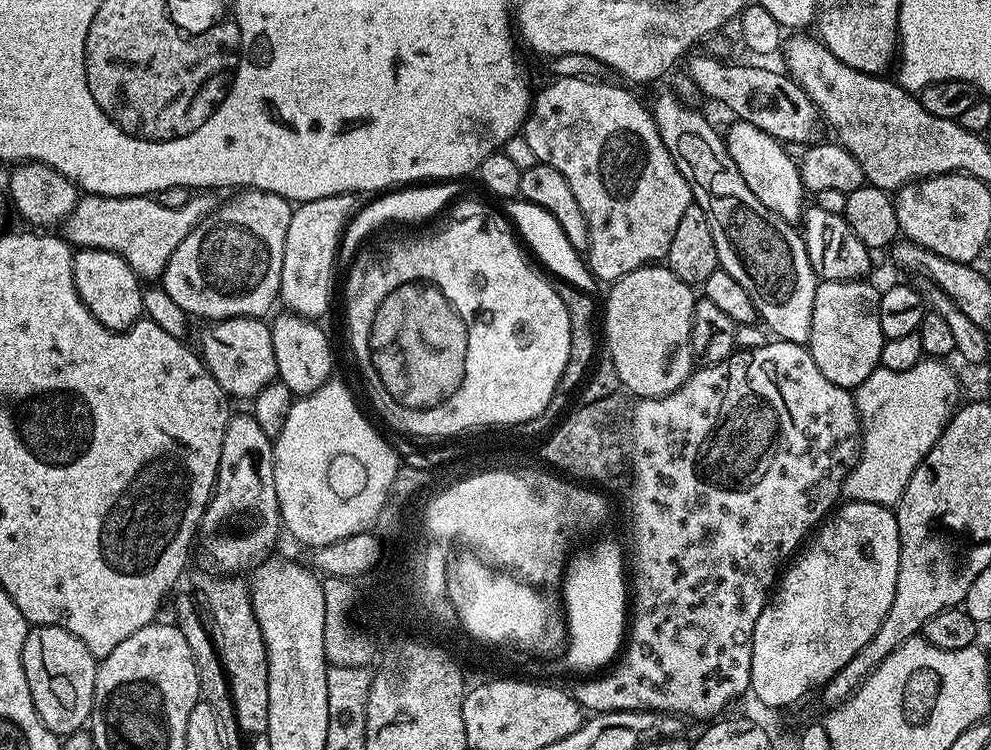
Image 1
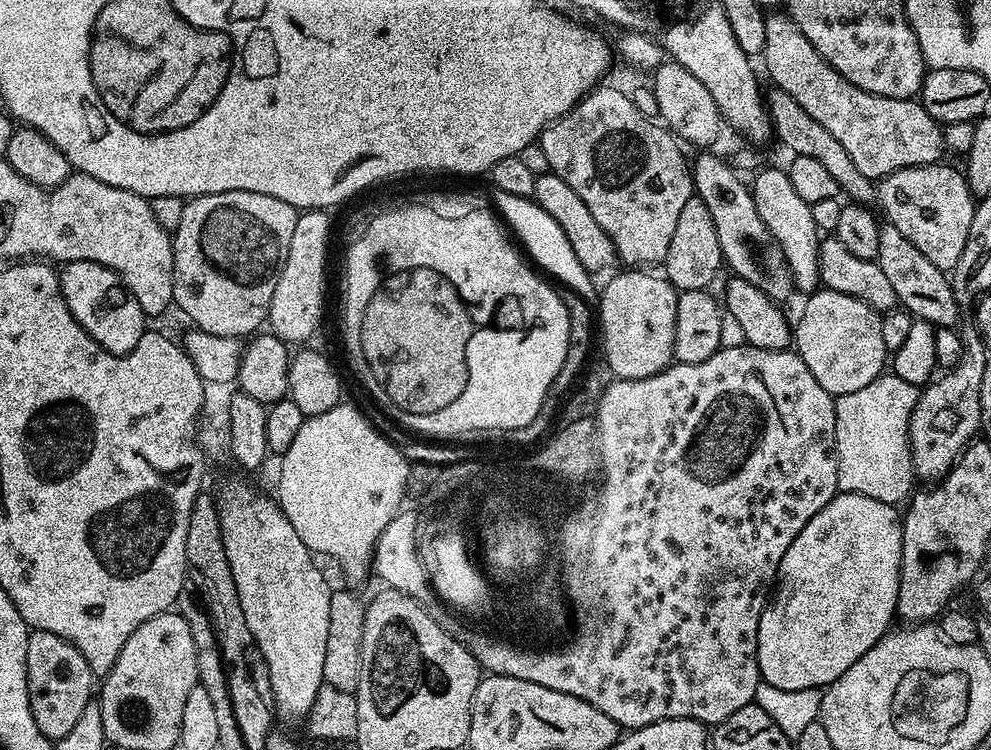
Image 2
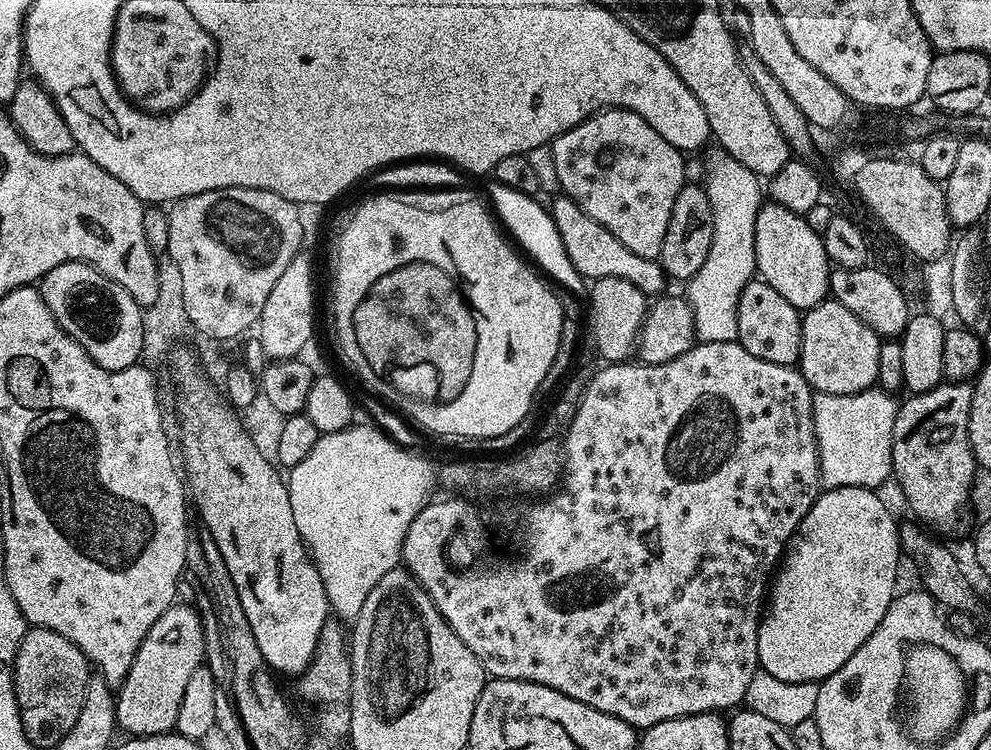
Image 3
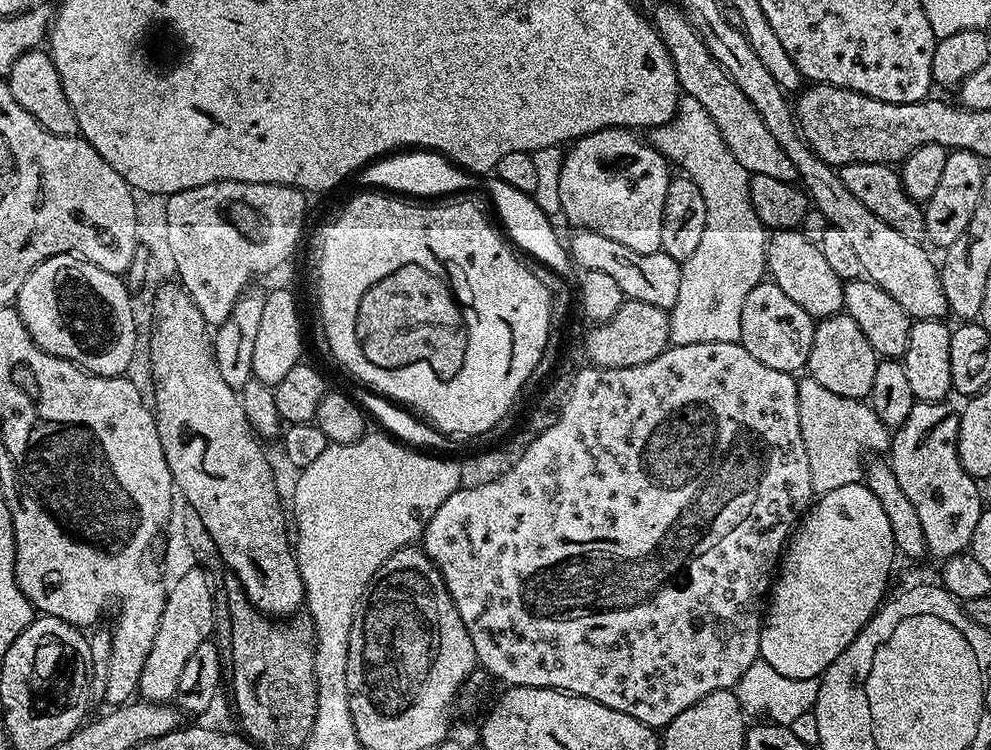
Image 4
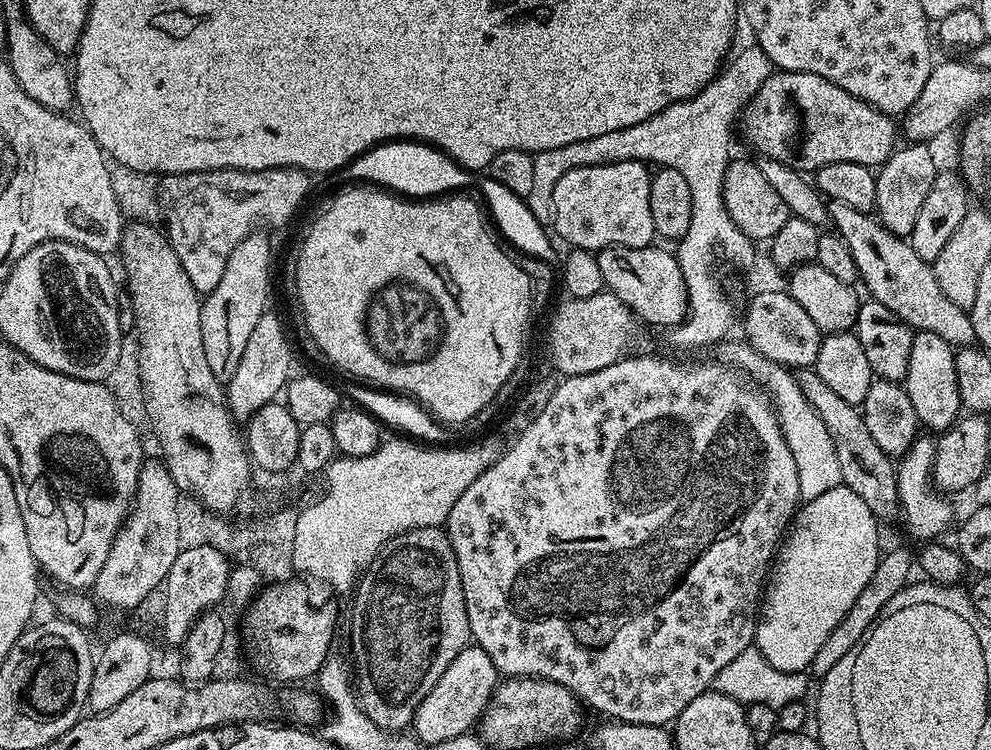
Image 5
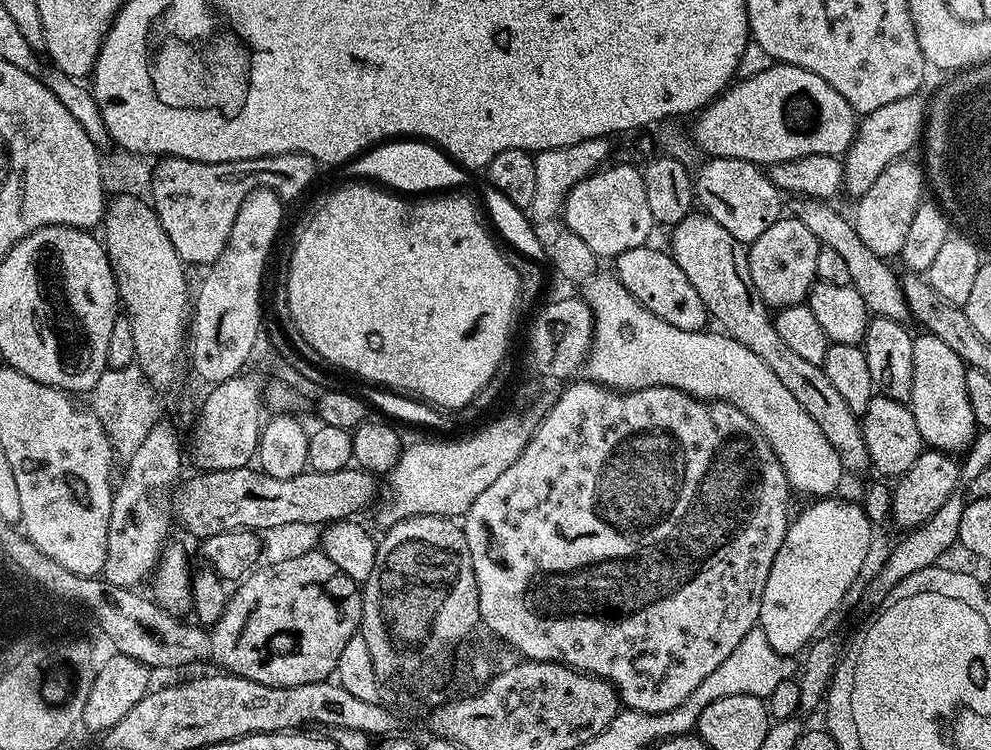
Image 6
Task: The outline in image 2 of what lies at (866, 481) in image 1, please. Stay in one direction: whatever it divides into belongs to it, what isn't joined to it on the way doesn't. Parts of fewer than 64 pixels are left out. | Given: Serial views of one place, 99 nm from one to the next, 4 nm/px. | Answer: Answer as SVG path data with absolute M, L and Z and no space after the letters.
M882 374L874 378L870 386L854 390L854 394L835 397L836 469L840 492L862 494L896 506L900 499L903 501L913 491L914 471L908 428L920 393L917 385L902 382L902 378L894 374Z

